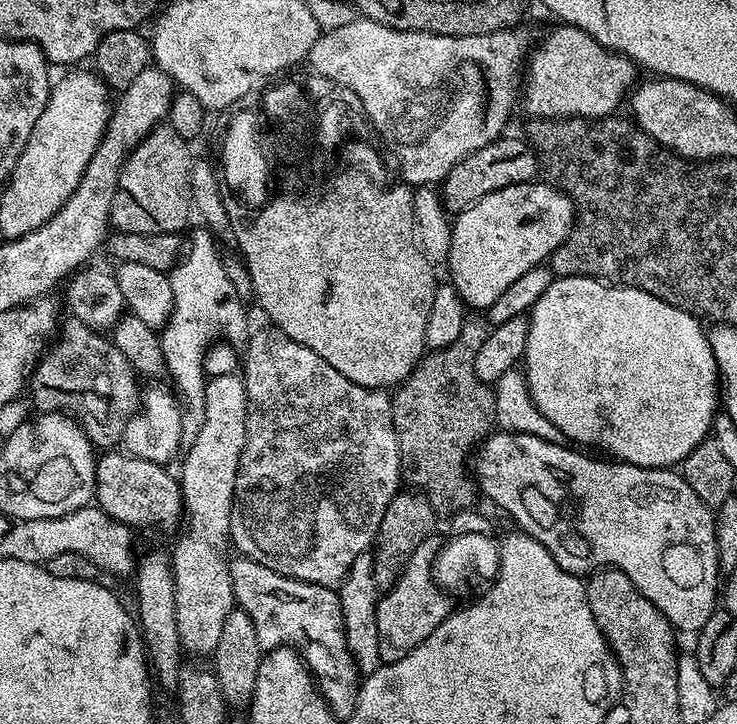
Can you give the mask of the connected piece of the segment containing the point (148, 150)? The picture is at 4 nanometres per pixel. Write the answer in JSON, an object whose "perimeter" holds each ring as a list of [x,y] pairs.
{"perimeter":[[[167,126],[153,128],[151,134],[133,148],[130,155],[124,159],[114,190],[110,220],[119,231],[149,236],[163,232],[180,234],[189,227],[188,212],[190,216],[192,199],[190,174],[194,155],[192,156],[188,148],[191,148],[189,141]]]}

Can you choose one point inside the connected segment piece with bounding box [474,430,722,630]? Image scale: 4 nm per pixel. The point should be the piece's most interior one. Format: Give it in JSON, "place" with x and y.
{"place":[588,514]}

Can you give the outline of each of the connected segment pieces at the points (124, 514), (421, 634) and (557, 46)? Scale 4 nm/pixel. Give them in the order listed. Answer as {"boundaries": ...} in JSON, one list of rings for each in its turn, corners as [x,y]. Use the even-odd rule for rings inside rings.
{"boundaries":[[[[108,450],[96,461],[96,494],[95,499],[104,513],[114,517],[120,524],[140,528],[172,528],[182,520],[185,511],[181,481],[168,473],[169,469],[162,464],[146,462],[146,458],[134,458],[123,450]]],[[[435,535],[424,539],[422,546],[414,550],[408,563],[404,565],[394,586],[377,599],[378,654],[383,663],[393,664],[410,654],[410,650],[426,642],[426,638],[430,638],[436,627],[454,611],[454,604],[448,601],[449,593],[432,580],[432,563],[442,545],[436,539]]],[[[563,22],[555,25],[544,36],[540,45],[531,49],[526,60],[526,71],[522,76],[522,104],[532,116],[541,116],[545,122],[560,121],[567,117],[611,117],[616,106],[631,93],[637,83],[638,65],[621,52],[612,52],[602,46],[586,30],[578,30]]]]}

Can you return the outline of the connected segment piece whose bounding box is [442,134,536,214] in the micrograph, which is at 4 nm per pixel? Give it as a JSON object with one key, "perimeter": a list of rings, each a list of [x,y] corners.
{"perimeter":[[[501,135],[500,139],[474,150],[466,158],[462,158],[446,174],[442,182],[442,201],[449,213],[465,212],[474,202],[486,198],[486,194],[494,194],[494,190],[502,190],[506,186],[526,184],[533,179],[536,172],[536,152],[524,140],[516,136]]]}

